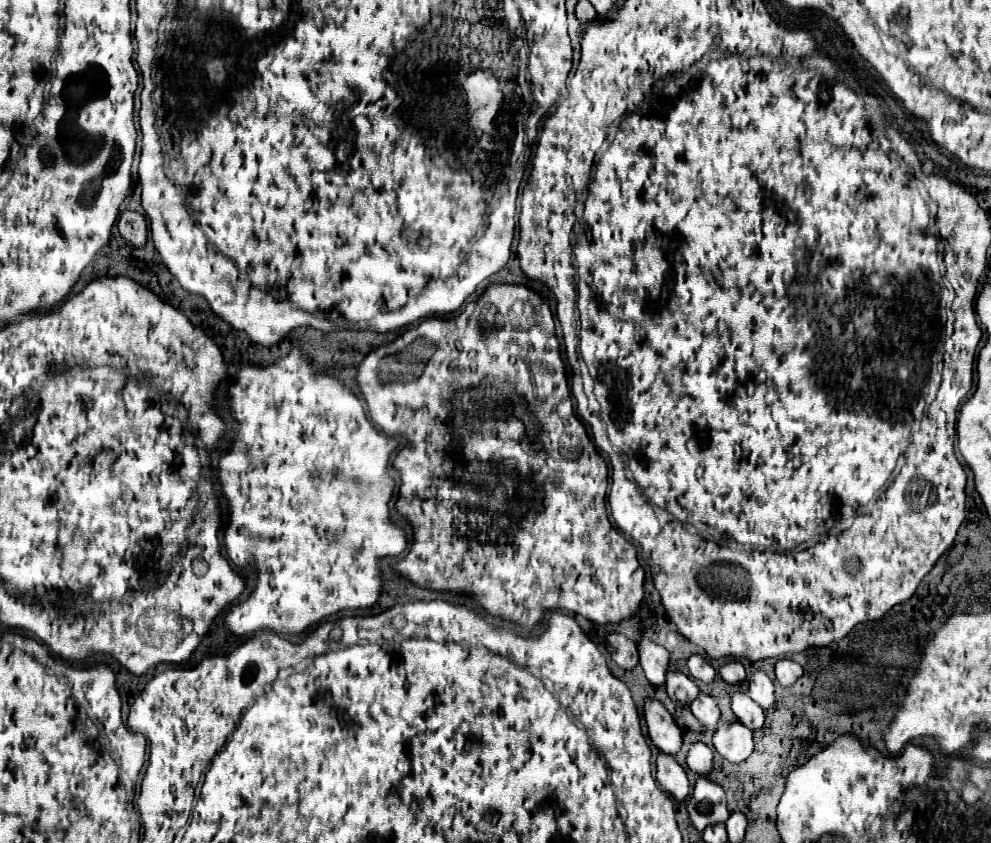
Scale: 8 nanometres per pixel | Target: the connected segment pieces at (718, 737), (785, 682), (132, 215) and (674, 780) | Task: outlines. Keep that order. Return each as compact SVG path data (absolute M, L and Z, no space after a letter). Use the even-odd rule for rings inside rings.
M734 722L730 726L720 726L712 738L712 744L722 758L734 764L746 760L754 750L752 730L748 730L740 722Z
M778 660L774 666L774 674L780 686L792 686L802 676L802 666L792 660Z
M126 210L120 214L118 218L118 232L120 236L130 242L132 246L140 248L146 244L146 238L148 238L148 224L146 224L146 218L140 214L140 212L134 212L134 210Z
M662 750L656 756L656 780L676 800L684 800L690 792L690 782L686 778L684 768L676 762L674 756L670 756Z

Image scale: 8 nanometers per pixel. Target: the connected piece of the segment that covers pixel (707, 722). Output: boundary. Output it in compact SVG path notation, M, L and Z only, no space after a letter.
M700 692L700 694L692 700L690 710L692 710L692 714L694 714L704 726L716 726L718 720L720 720L720 710L718 710L714 698L708 696L708 694L704 694L704 692Z

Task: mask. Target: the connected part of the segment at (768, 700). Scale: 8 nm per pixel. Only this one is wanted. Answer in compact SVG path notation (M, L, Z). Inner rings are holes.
M756 670L754 674L748 676L748 682L746 682L746 692L748 696L758 704L762 706L764 710L768 710L772 704L774 704L774 682L760 670Z

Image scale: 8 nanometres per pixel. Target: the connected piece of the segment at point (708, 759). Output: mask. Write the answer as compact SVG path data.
M694 742L688 750L686 756L686 766L694 772L694 774L708 774L712 770L712 750L704 744L704 742Z

